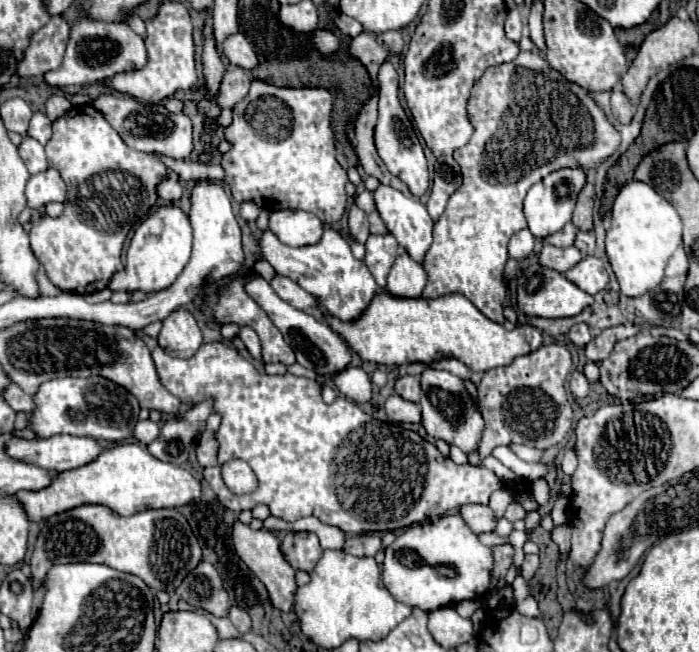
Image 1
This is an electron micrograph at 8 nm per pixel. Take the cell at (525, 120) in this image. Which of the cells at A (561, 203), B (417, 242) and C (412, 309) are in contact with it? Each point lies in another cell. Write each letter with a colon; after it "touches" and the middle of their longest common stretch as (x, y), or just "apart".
A: touches (541, 180)
B: touches (431, 243)
C: touches (469, 300)

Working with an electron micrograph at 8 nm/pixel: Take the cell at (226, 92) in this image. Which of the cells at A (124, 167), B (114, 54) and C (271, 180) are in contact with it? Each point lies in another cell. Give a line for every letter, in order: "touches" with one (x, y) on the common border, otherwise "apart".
A: apart
B: apart
C: touches (245, 95)

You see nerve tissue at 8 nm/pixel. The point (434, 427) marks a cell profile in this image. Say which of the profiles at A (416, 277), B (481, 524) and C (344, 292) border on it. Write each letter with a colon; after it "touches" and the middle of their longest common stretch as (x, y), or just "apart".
A: apart
B: apart
C: apart

